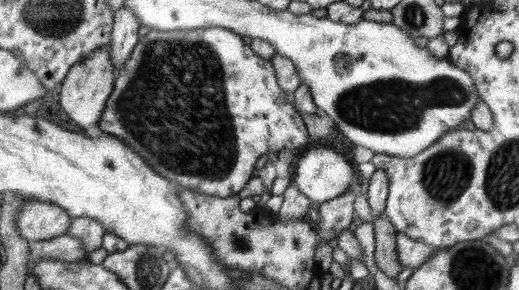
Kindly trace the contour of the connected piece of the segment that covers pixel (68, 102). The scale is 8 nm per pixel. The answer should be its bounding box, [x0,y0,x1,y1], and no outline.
[59,49,116,129]

